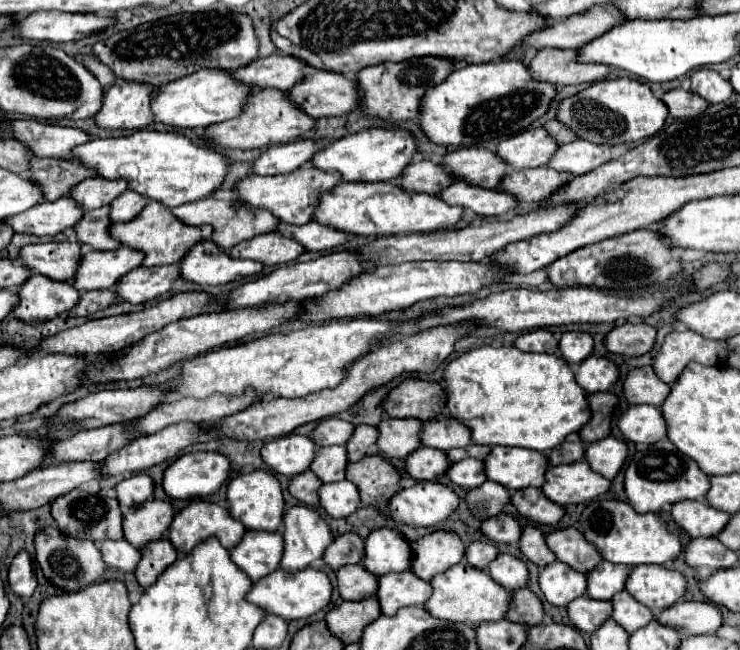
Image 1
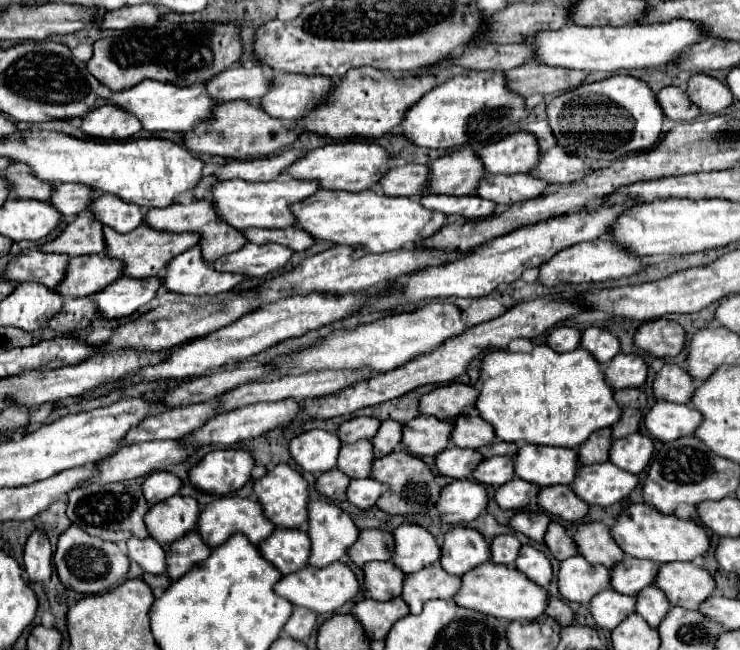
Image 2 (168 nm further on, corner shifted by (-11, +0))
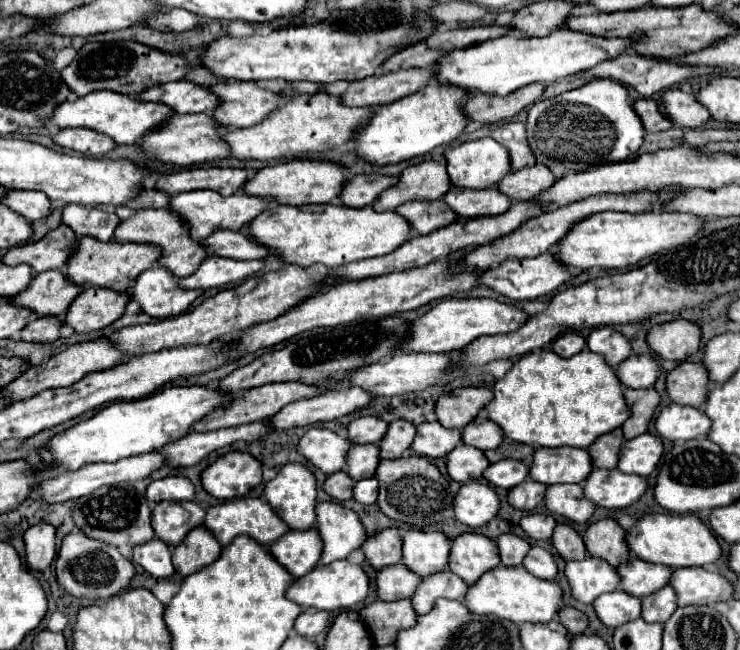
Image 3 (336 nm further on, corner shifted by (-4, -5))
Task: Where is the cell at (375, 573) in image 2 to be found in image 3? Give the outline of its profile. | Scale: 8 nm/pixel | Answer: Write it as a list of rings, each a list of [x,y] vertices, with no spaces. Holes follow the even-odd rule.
[[[387,566],[377,570],[375,576],[375,588],[377,588],[377,598],[379,600],[403,600],[413,596],[417,584],[421,582],[421,576],[413,574],[405,566]]]

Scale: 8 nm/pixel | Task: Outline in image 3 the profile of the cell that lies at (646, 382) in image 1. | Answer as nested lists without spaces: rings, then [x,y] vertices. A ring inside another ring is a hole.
[[[683,362],[667,374],[665,390],[671,402],[699,408],[707,398],[707,372],[701,364]]]

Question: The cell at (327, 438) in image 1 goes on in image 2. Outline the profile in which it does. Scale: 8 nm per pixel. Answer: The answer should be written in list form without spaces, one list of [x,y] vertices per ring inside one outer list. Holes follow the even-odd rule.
[[[354,417],[340,425],[338,437],[342,443],[354,443],[358,439],[372,439],[380,427],[380,419],[376,417]]]

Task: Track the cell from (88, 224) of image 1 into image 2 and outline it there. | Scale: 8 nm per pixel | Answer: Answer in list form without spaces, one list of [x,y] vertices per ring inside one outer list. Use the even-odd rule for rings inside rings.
[[[82,211],[76,215],[72,223],[64,227],[64,231],[44,245],[40,245],[44,253],[62,253],[68,257],[78,255],[94,255],[104,251],[104,235],[102,225],[92,223],[92,217],[88,211]]]

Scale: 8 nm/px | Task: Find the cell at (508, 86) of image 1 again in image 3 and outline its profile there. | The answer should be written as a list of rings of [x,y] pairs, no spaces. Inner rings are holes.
[[[431,82],[411,96],[405,96],[393,104],[379,106],[369,124],[357,132],[355,150],[367,162],[383,166],[411,160],[415,156],[425,156],[437,146],[451,144],[465,134],[471,122],[465,120],[465,112],[461,112],[467,96],[469,92],[465,92],[463,88]]]

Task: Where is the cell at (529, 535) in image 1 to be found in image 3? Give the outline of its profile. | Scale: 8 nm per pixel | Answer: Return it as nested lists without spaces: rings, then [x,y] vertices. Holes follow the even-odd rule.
[[[557,524],[557,528],[553,530],[553,536],[551,536],[551,544],[555,546],[557,554],[567,562],[569,560],[583,560],[587,556],[581,536],[567,524]]]

